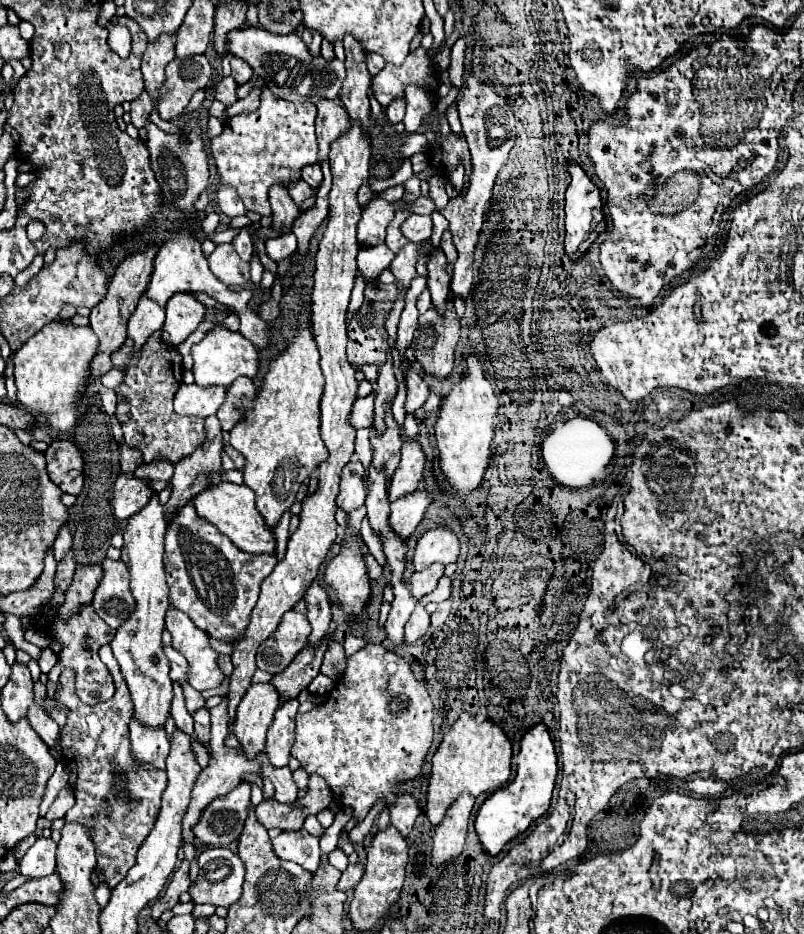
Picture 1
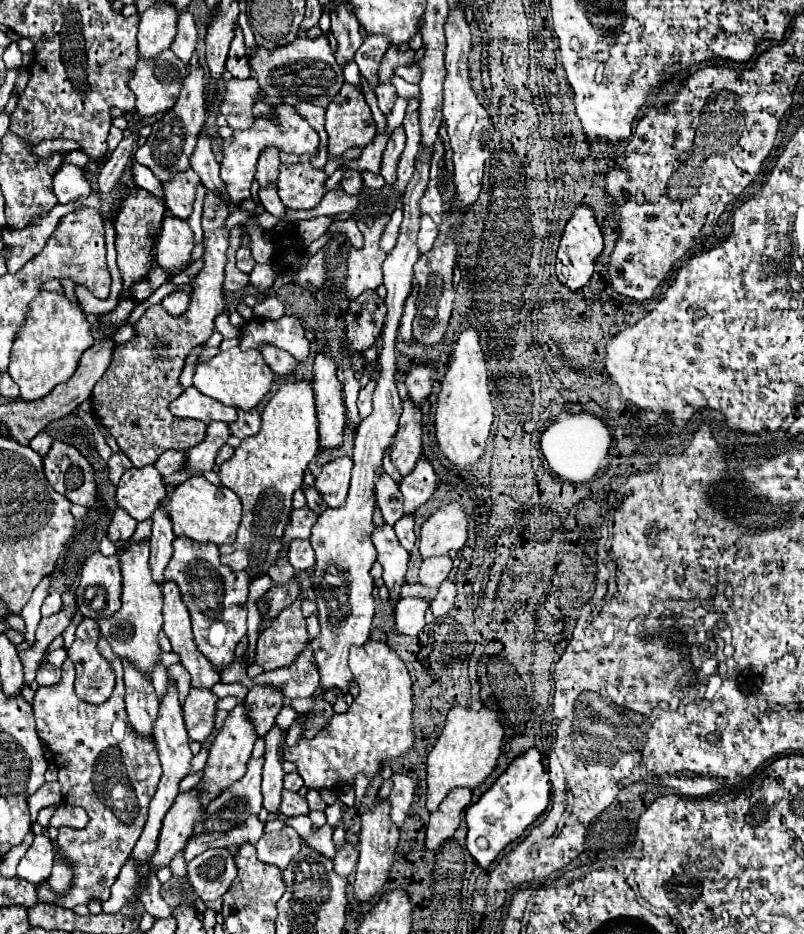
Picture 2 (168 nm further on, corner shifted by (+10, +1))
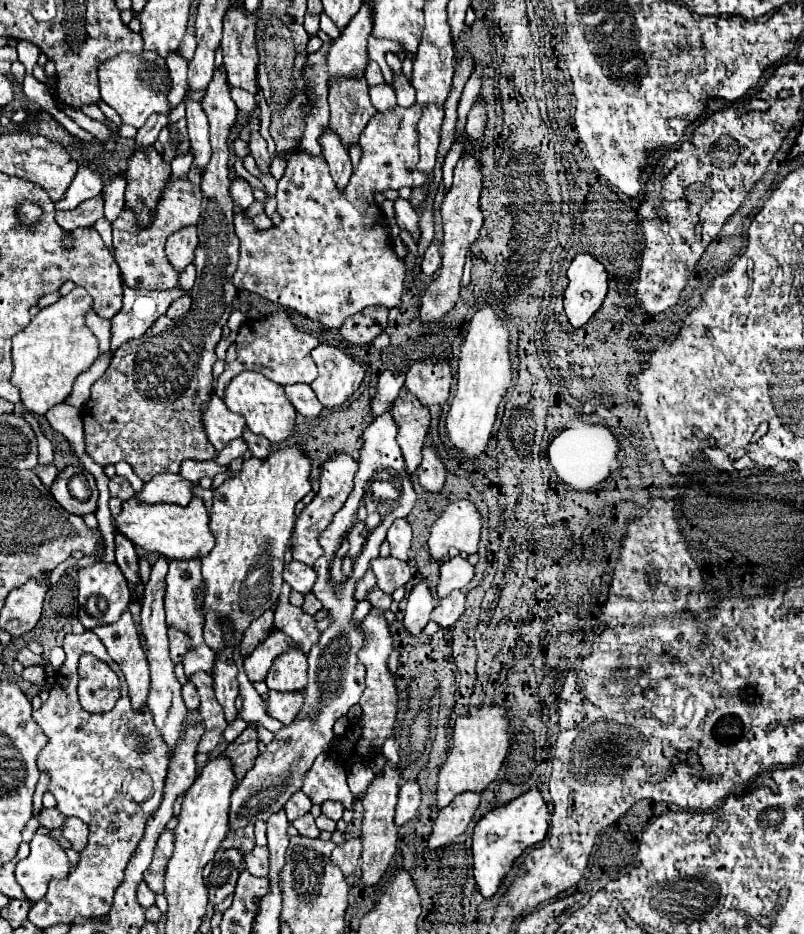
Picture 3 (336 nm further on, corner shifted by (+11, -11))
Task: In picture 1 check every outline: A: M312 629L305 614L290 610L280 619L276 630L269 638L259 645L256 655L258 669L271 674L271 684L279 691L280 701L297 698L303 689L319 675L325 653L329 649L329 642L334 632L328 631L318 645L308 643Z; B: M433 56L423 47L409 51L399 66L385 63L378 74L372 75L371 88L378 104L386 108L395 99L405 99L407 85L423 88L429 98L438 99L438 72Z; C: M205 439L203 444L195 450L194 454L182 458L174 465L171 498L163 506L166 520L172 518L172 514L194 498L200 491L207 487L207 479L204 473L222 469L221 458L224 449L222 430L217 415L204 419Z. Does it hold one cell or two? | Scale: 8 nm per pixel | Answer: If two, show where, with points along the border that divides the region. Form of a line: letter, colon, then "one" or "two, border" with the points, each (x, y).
A: two, border (307, 642), (281, 671), (272, 675)
B: one
C: one

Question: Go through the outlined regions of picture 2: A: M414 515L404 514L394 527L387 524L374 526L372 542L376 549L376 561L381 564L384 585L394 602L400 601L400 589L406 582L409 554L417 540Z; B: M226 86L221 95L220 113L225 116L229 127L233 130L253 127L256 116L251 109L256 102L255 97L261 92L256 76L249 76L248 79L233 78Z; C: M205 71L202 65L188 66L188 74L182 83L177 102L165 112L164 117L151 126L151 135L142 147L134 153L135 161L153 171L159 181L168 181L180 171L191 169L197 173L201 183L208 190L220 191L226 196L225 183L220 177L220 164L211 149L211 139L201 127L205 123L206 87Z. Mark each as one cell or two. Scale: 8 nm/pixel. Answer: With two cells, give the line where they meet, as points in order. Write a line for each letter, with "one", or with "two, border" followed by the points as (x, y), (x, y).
A: two, border (394, 527), (393, 530), (398, 541), (409, 553)
B: one
C: two, border (201, 129), (197, 133), (196, 142), (189, 158), (190, 167)

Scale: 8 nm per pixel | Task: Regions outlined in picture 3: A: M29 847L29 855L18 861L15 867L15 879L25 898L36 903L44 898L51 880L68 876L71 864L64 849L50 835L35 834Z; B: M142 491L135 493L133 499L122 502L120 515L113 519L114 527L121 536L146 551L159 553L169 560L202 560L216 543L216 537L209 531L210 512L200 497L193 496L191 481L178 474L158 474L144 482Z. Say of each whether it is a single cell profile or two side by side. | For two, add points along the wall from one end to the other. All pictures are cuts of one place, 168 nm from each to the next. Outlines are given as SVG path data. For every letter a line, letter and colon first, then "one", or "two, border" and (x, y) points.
A: one
B: two, border (193, 496), (185, 505), (169, 502), (139, 502), (135, 498), (133, 499)

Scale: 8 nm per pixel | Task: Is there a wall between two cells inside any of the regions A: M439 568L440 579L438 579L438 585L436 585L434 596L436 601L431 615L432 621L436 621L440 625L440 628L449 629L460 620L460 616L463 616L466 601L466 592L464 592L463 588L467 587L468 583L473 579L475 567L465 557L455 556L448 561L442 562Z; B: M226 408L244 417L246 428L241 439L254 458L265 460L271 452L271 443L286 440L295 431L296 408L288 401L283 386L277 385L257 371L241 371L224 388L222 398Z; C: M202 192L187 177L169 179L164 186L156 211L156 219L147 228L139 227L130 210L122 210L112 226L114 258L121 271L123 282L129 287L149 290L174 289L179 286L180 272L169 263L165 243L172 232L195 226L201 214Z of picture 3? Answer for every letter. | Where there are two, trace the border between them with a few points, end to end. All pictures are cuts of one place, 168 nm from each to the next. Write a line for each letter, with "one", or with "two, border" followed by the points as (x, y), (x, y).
A: two, border (462, 590), (454, 589), (444, 598), (436, 600)
B: two, border (246, 428), (265, 436), (271, 442)
C: one

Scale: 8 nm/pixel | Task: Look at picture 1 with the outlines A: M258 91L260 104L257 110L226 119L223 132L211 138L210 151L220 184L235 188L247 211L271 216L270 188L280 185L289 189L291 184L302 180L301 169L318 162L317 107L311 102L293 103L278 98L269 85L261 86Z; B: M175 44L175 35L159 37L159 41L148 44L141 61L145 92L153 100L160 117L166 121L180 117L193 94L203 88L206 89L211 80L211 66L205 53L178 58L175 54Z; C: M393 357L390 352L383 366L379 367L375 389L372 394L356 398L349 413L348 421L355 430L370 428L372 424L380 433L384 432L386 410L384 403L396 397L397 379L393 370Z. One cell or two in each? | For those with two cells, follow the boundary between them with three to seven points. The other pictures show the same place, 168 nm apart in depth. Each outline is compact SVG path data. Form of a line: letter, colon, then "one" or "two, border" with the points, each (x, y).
A: one
B: two, border (176, 57), (165, 67), (165, 80), (161, 86), (157, 107)
C: two, border (373, 392), (373, 408), (373, 423)

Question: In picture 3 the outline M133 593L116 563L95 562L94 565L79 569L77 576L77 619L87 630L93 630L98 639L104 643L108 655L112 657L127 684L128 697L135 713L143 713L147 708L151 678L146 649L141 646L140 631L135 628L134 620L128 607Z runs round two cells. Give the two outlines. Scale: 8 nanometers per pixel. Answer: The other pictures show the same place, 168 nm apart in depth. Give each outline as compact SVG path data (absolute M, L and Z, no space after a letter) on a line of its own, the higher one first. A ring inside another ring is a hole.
M98 561L94 565L79 569L77 576L77 601L79 605L77 619L87 630L118 621L122 613L128 610L132 598L133 593L131 593L128 581L125 580L118 564Z
M124 611L118 621L102 625L93 629L98 639L104 643L108 655L112 657L115 664L120 666L120 670L127 684L128 697L131 707L135 713L143 713L147 708L147 700L149 689L151 686L151 678L149 677L149 663L147 661L146 649L141 646L140 631L135 628L134 620L130 611Z

